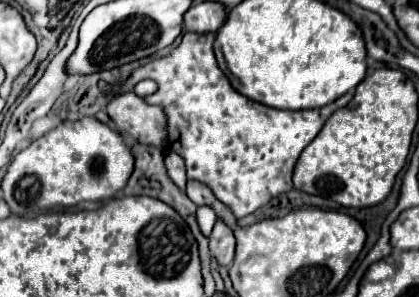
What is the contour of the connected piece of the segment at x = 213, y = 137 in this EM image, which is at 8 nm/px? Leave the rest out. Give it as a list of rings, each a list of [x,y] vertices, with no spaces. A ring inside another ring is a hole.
[[[185,31],[185,37],[177,49],[173,49],[167,57],[155,59],[139,69],[123,83],[121,91],[131,91],[135,83],[141,79],[153,79],[159,85],[159,91],[155,95],[146,97],[146,102],[151,105],[163,105],[167,123],[169,123],[169,149],[175,151],[185,159],[187,165],[187,177],[197,179],[205,183],[213,195],[225,203],[237,219],[255,213],[259,207],[267,205],[273,197],[287,193],[293,189],[291,175],[297,157],[301,151],[315,139],[315,135],[321,131],[329,115],[341,107],[345,107],[353,99],[353,91],[339,97],[337,101],[321,107],[321,109],[305,109],[305,111],[281,111],[271,109],[267,105],[259,105],[257,101],[247,99],[245,95],[237,93],[225,73],[217,67],[215,53],[213,53],[213,41],[215,33],[193,33]]]

